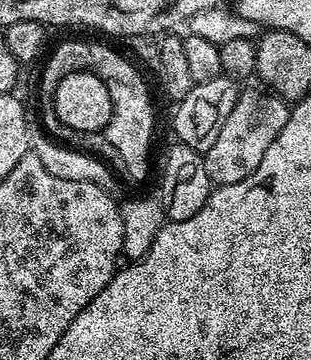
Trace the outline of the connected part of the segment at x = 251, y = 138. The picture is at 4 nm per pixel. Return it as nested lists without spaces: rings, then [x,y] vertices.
[[[241,92],[226,123],[222,123],[222,131],[218,131],[218,139],[214,139],[214,147],[203,154],[206,175],[210,175],[213,186],[229,185],[246,179],[246,175],[250,175],[258,167],[258,163],[262,163],[266,147],[270,147],[270,143],[278,139],[282,127],[286,127],[290,112],[289,102],[282,97],[264,93]]]

